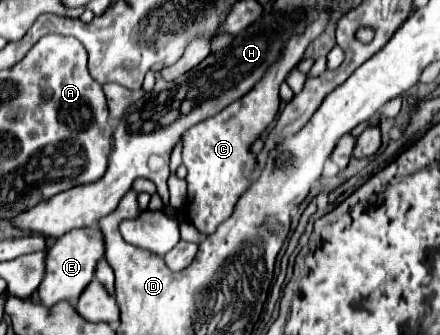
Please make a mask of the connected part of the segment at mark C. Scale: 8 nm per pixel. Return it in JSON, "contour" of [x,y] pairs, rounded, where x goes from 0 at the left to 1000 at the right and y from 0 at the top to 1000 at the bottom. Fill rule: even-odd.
{"contour":[[[730,51],[693,110],[675,110],[675,122],[657,122],[657,146],[648,146],[648,170],[611,206],[611,230],[580,254],[548,301],[530,301],[502,337],[439,373],[411,415],[416,427],[416,493],[425,499],[425,606],[416,618],[420,654],[439,666],[461,701],[480,701],[534,624],[539,594],[570,558],[580,504],[589,499],[584,463],[570,451],[575,421],[625,361],[639,313],[634,254],[648,242],[657,212],[689,176],[698,134],[720,116],[739,93],[743,57]]]}

